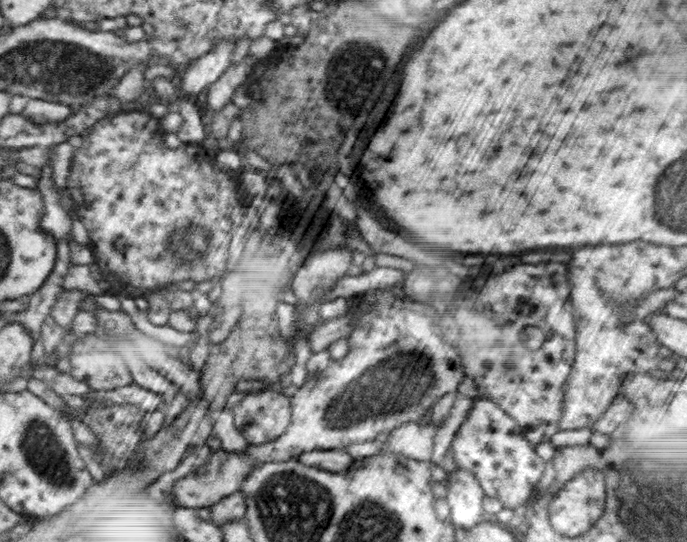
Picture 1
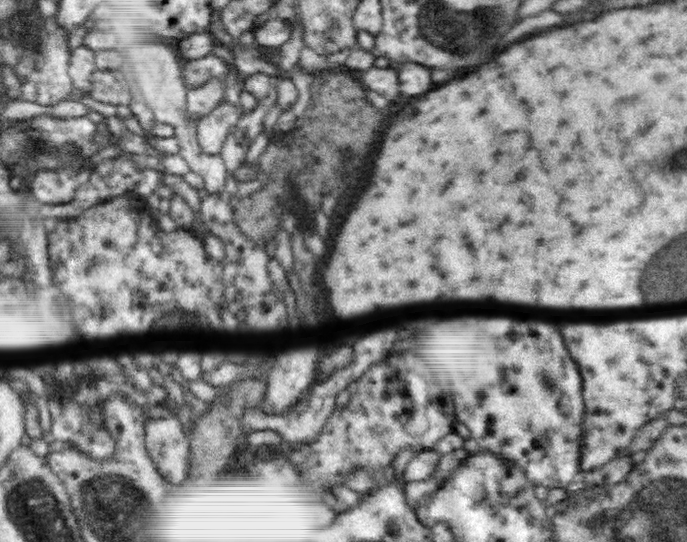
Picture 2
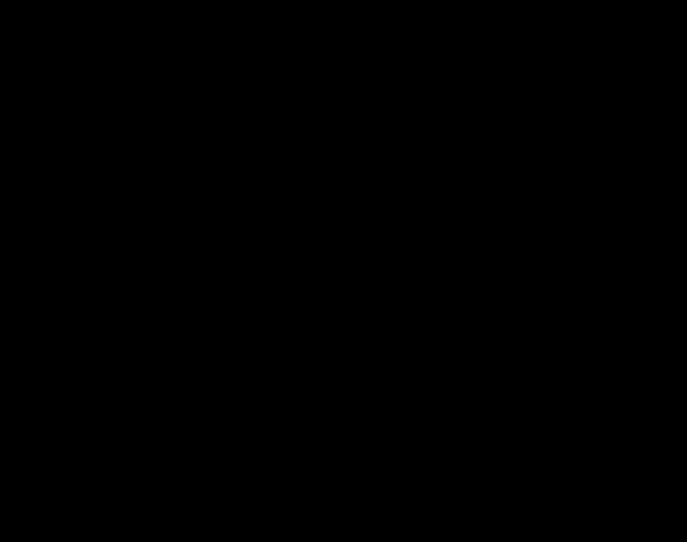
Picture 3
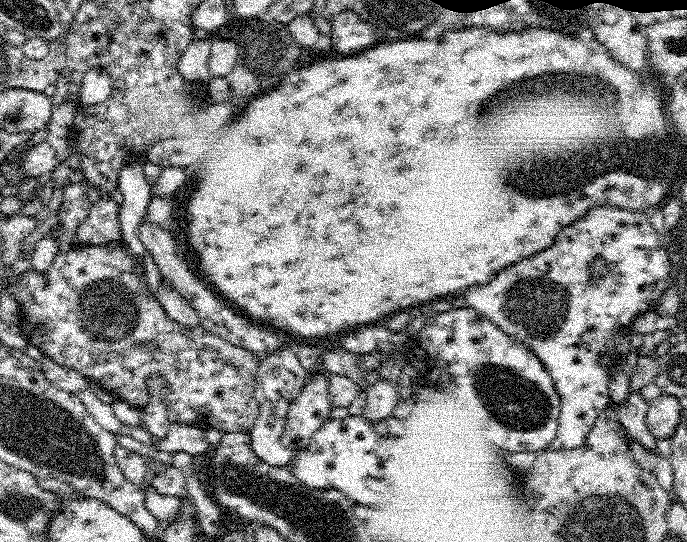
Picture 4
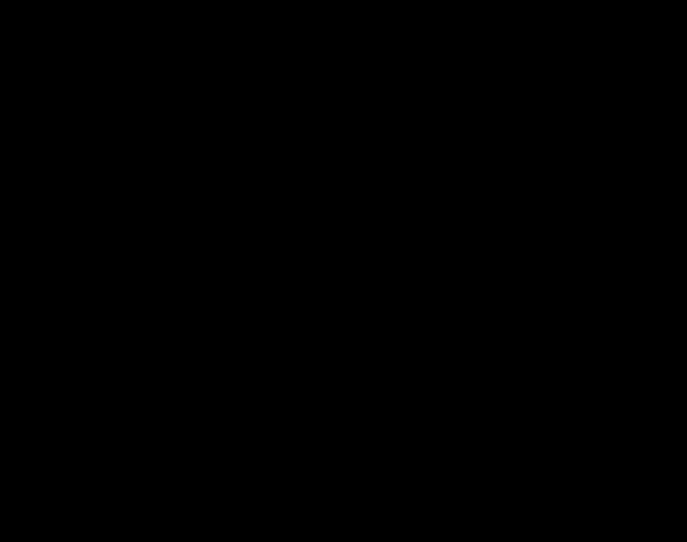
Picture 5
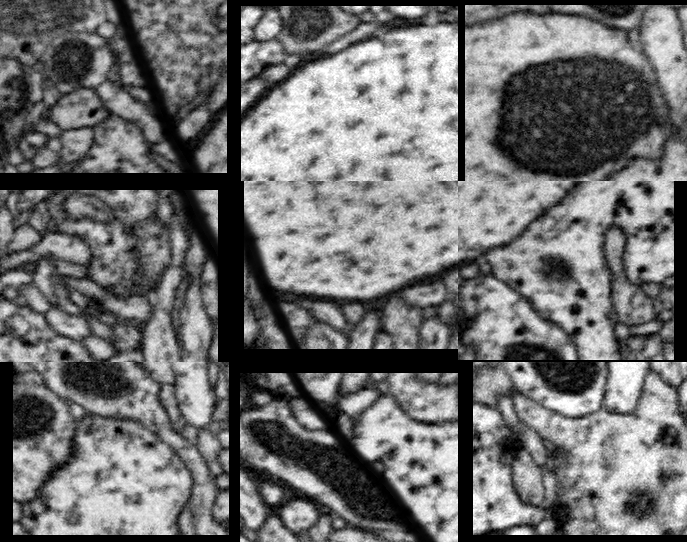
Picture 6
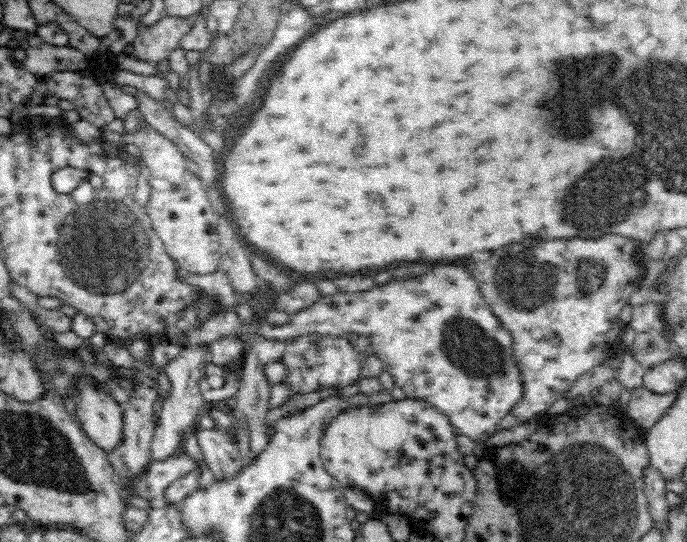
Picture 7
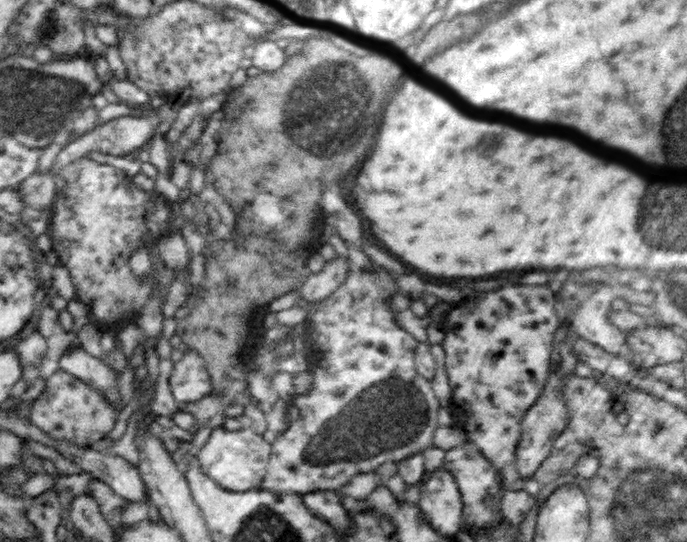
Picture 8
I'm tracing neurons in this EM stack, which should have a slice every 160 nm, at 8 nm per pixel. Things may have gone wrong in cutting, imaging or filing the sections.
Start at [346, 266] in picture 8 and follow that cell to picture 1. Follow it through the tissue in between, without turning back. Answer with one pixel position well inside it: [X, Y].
[321, 269]

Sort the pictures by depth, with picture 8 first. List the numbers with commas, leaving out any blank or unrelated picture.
8, 1, 2, 7, 4, 6

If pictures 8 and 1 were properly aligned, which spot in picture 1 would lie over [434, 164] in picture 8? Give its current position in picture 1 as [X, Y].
[466, 144]

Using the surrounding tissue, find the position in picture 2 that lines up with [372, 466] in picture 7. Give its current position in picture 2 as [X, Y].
[458, 514]

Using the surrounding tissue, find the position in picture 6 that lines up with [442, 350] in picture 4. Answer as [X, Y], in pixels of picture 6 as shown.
[458, 325]

